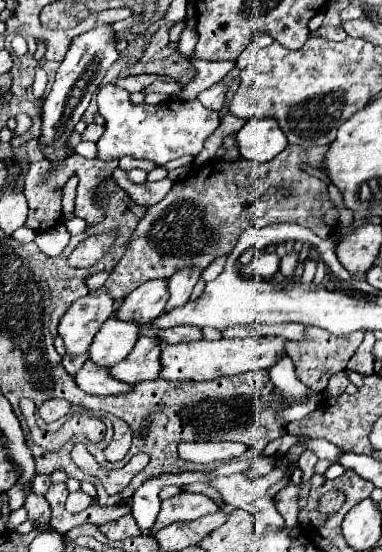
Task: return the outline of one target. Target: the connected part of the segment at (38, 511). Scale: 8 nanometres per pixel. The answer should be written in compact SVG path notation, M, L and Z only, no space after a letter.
M30 493L26 497L26 505L24 505L30 513L30 519L36 519L36 525L48 523L50 521L50 505L46 503L44 497L38 497L34 493Z

